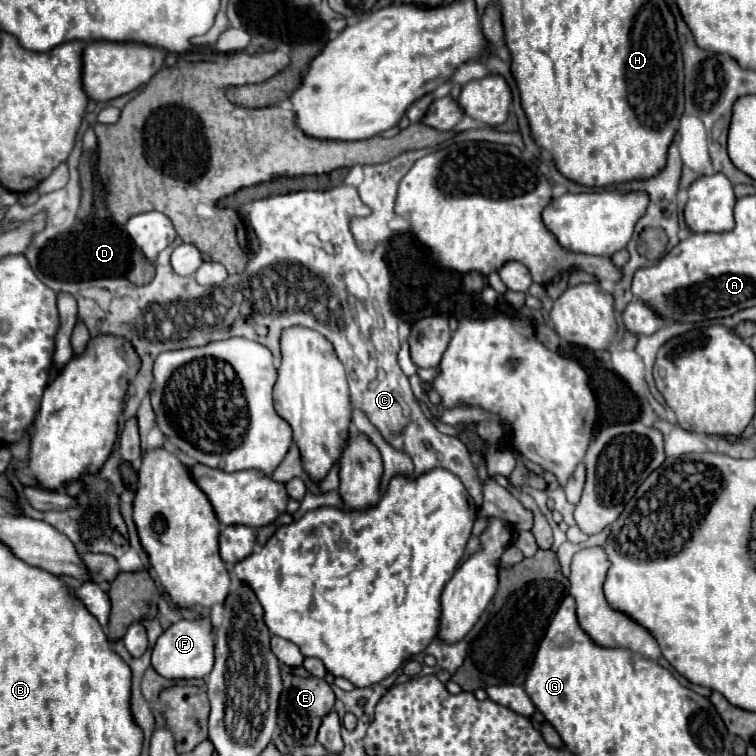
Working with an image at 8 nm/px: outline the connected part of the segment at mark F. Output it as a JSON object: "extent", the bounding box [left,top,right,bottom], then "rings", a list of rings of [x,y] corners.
{"extent":[151,616,215,680],"rings":[[[201,616],[195,620],[185,620],[181,618],[179,622],[171,624],[171,628],[167,628],[155,648],[153,648],[153,656],[151,656],[151,666],[165,678],[169,680],[179,680],[179,678],[207,678],[213,662],[215,662],[215,642],[213,642],[213,624],[209,616]]]}

